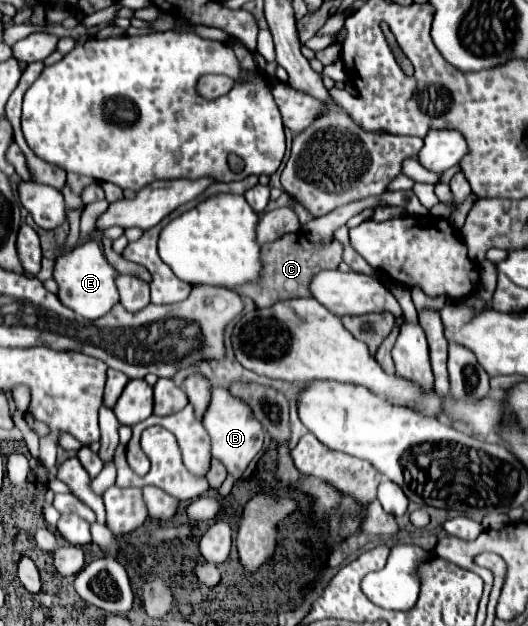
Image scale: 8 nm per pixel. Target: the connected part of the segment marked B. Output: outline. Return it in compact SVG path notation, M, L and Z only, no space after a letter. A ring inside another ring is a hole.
M212 387L212 397L210 397L208 409L202 417L202 423L212 439L212 457L220 459L224 463L224 467L228 469L228 473L232 473L234 477L242 477L244 469L262 451L262 443L264 443L262 425L252 415L250 407L244 405L242 399L230 395L228 389Z

